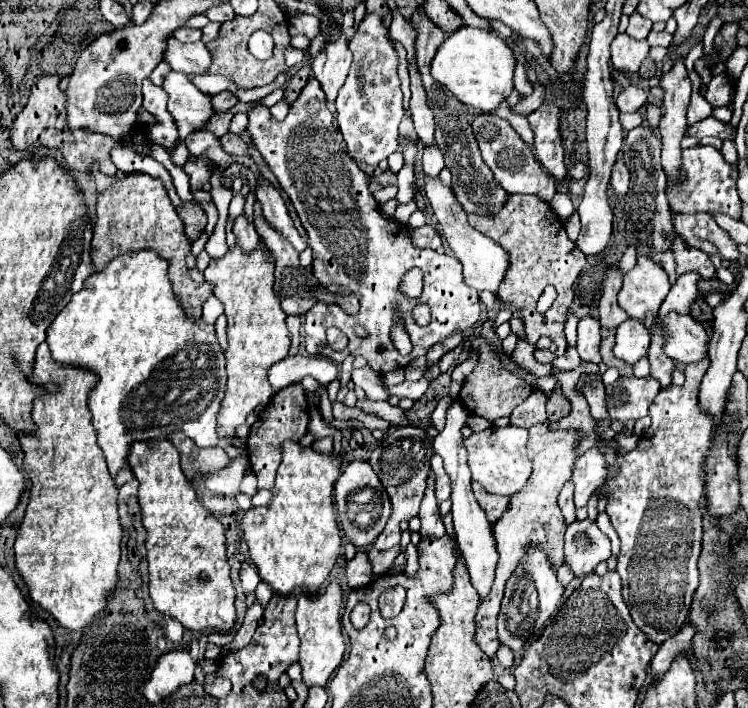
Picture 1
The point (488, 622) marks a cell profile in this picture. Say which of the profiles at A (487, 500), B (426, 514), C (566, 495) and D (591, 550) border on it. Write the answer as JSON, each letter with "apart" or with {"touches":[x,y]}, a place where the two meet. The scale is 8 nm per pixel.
{"A":{"touches":[504,511]},"B":"apart","C":{"touches":[559,506]},"D":{"touches":[563,544]}}

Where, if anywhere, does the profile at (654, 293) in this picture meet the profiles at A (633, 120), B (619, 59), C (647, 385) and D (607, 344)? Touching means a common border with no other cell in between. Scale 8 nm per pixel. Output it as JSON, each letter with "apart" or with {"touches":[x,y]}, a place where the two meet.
{"A":"apart","B":"apart","C":"apart","D":"apart"}

